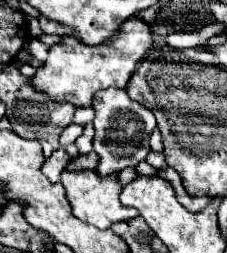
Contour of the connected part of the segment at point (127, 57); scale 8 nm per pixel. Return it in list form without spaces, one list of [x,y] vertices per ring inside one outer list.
[[[130,18],[122,24],[120,34],[102,46],[88,46],[76,36],[64,36],[60,44],[54,44],[48,50],[48,60],[38,68],[32,84],[36,90],[46,92],[50,98],[60,102],[70,102],[76,108],[90,106],[94,94],[106,88],[126,88],[138,62],[152,48],[150,26],[140,18]]]

